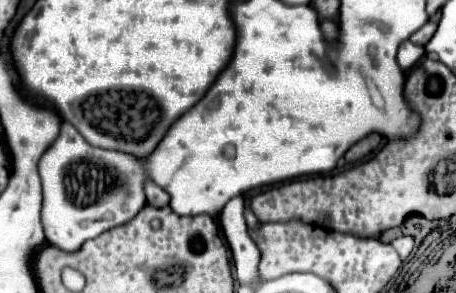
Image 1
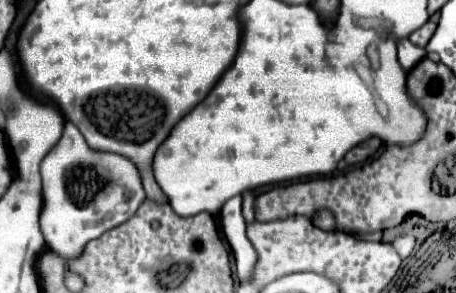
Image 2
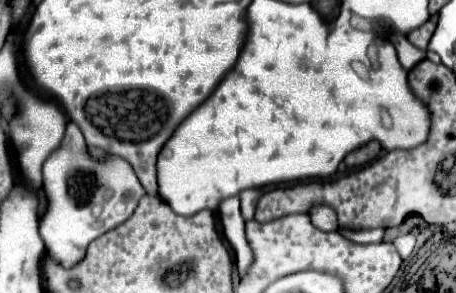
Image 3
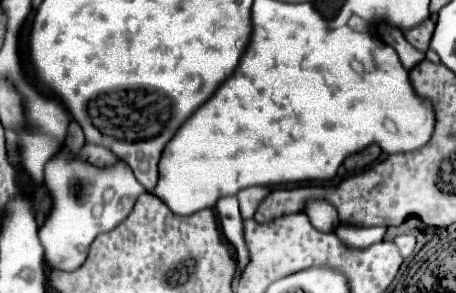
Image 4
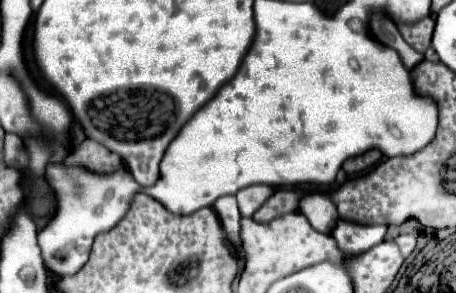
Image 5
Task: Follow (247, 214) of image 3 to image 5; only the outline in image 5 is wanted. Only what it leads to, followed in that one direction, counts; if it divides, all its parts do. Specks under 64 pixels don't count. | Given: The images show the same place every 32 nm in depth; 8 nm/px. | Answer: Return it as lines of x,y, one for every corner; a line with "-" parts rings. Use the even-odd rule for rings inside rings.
248,186
236,194
238,208
244,218
252,218
252,214
264,204
264,200
274,192
272,186

